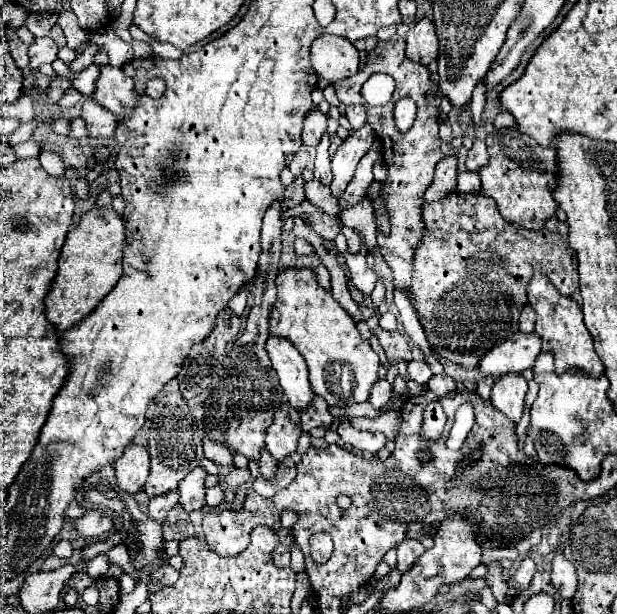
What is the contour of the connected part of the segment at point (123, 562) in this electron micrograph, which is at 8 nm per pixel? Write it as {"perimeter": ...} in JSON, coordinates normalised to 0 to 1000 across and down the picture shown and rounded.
{"perimeter":[[[196,884],[182,891],[172,902],[178,915],[190,919],[199,928],[199,935],[216,935],[217,925],[212,920],[207,893],[203,886]]]}

